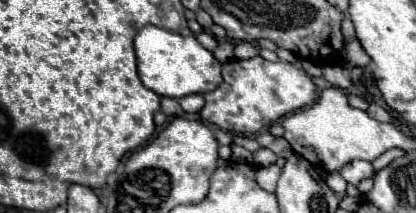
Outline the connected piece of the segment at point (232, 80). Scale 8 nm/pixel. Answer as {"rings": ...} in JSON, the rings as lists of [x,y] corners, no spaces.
{"rings":[[[260,56],[250,60],[232,60],[222,66],[222,86],[206,92],[206,106],[200,116],[206,122],[220,126],[222,130],[236,134],[256,134],[260,128],[274,124],[288,112],[314,104],[318,90],[312,78],[300,64],[290,62],[268,62]]]}

